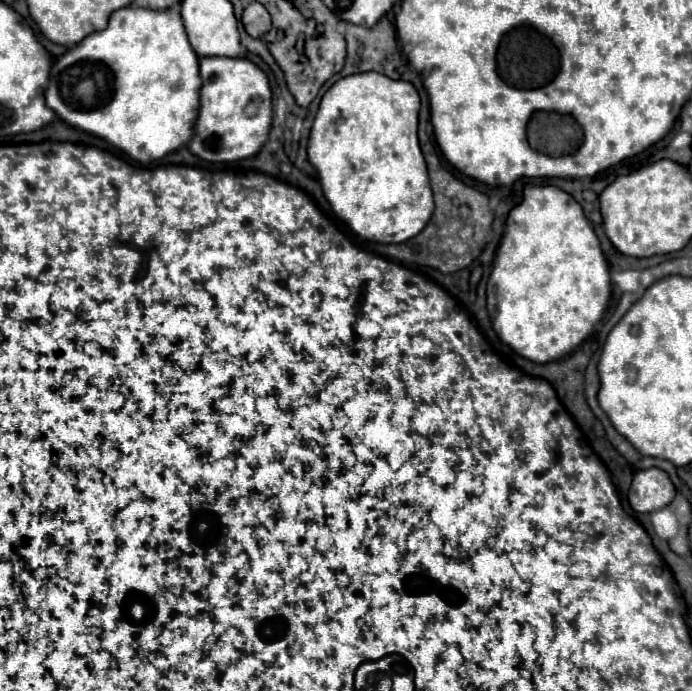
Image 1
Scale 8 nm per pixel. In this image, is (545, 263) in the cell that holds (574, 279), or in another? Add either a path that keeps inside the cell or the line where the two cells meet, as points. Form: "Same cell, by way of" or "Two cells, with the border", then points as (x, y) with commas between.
Same cell, by way of (564, 283)

